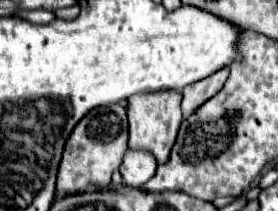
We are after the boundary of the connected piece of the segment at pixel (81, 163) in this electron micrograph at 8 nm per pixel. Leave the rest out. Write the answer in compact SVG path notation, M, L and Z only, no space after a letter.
M120 104L90 110L70 134L58 170L58 192L86 192L92 184L110 184L112 172L122 164L122 154L128 144L126 108Z

